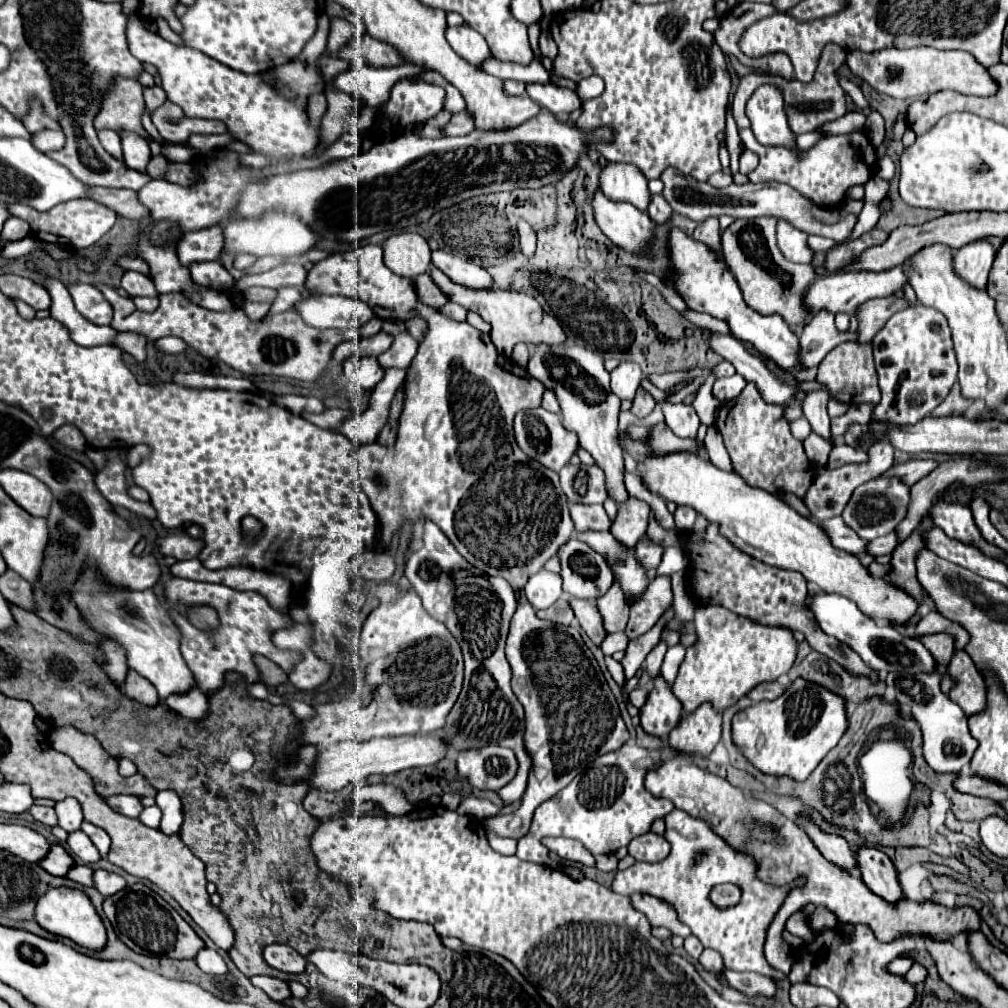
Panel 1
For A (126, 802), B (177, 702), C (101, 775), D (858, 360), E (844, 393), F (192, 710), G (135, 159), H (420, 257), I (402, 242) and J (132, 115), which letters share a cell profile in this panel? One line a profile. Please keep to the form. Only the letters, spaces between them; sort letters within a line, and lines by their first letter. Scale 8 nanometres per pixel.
A
B F
C
D E
G
H I
J

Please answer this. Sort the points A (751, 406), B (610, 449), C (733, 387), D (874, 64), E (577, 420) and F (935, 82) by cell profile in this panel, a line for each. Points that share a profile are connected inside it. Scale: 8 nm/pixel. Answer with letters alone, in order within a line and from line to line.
A
B E
C
D F

